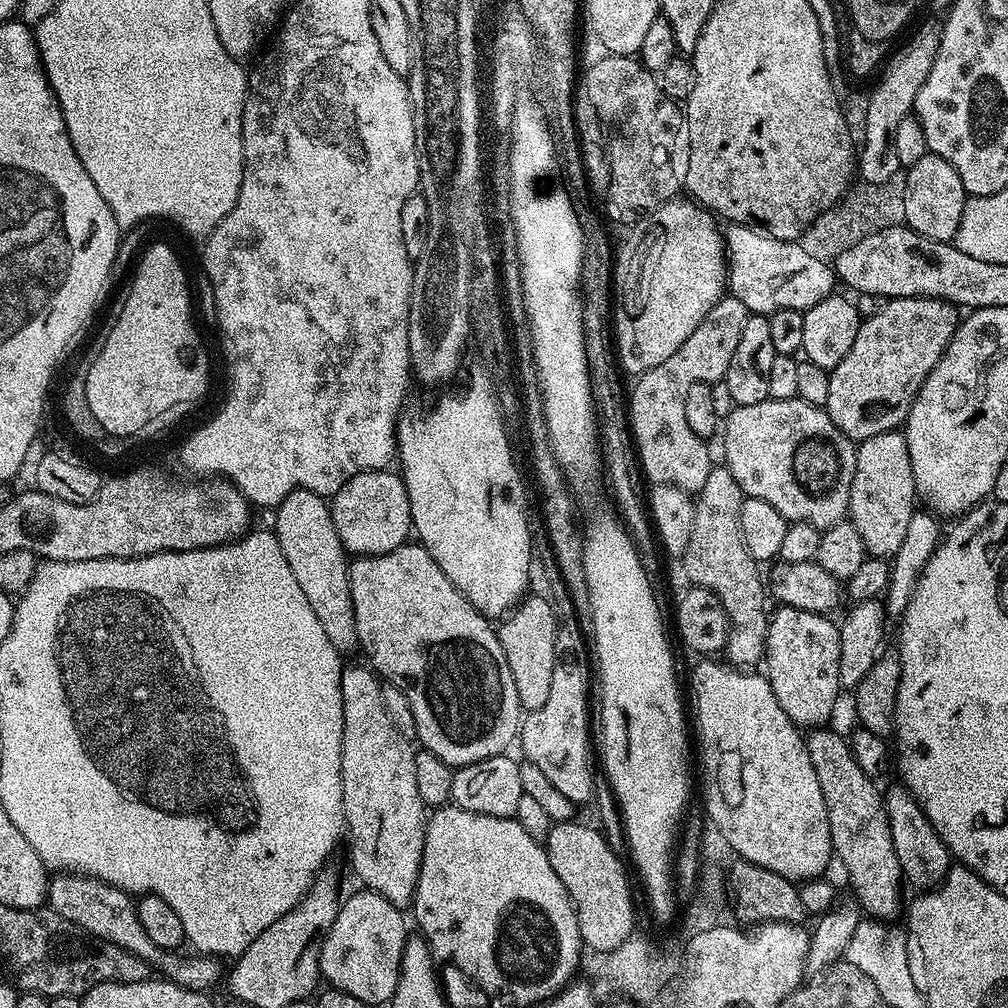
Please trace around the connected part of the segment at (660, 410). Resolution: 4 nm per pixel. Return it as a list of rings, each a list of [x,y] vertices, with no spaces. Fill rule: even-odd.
[[[731,294],[721,296],[710,314],[698,322],[694,334],[690,334],[690,338],[666,358],[666,362],[658,362],[654,370],[646,370],[635,377],[632,397],[628,396],[626,400],[626,420],[639,467],[652,484],[678,486],[689,494],[698,494],[702,486],[706,486],[714,460],[708,453],[709,441],[694,434],[686,422],[686,390],[695,384],[713,385],[723,381],[749,315],[748,308],[742,306],[738,298]]]

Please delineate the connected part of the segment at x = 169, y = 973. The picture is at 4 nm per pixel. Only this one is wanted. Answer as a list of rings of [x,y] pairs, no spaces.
[[[56,874],[48,881],[47,907],[66,918],[72,925],[89,937],[105,940],[114,946],[122,946],[130,954],[142,958],[153,969],[156,968],[161,977],[172,983],[189,988],[195,992],[208,992],[216,983],[221,983],[221,961],[215,956],[192,954],[189,960],[183,960],[176,950],[159,948],[150,942],[142,922],[138,922],[136,900],[120,888],[102,882],[96,876],[81,876],[79,874]]]

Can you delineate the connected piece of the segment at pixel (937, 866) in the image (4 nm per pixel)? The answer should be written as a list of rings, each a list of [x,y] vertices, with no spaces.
[[[895,786],[883,793],[885,812],[889,818],[890,835],[894,851],[901,863],[903,879],[913,884],[916,890],[931,890],[940,887],[950,867],[950,853],[935,826],[926,818],[920,803],[908,793],[907,788]]]

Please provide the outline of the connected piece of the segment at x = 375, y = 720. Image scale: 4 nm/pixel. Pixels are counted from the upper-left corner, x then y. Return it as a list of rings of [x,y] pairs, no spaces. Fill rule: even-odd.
[[[352,664],[349,668],[347,665],[340,674],[340,689],[342,690],[342,702],[344,703],[344,709],[342,710],[342,802],[344,803],[346,836],[347,839],[352,839],[352,868],[356,871],[357,878],[364,883],[361,885],[369,892],[382,894],[382,898],[386,898],[386,902],[390,902],[395,908],[404,910],[407,909],[407,904],[409,907],[413,903],[416,894],[416,883],[422,866],[422,850],[424,849],[426,806],[418,795],[418,781],[414,778],[414,758],[417,749],[414,747],[413,741],[402,738],[402,734],[398,734],[394,722],[390,722],[390,714],[386,714],[386,702],[382,702],[382,681],[380,677],[376,675],[371,667],[361,664]]]

